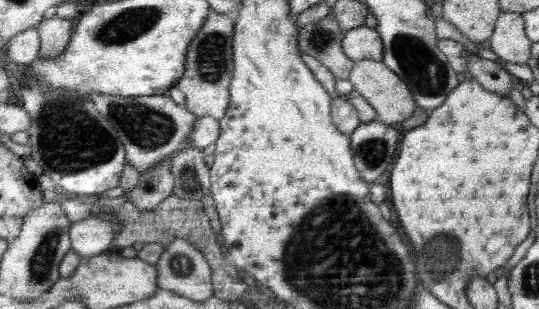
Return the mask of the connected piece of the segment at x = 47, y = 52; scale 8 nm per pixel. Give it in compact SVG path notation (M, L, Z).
M56 16L48 20L42 18L40 25L35 28L41 41L40 58L56 58L64 53L72 36L74 22L75 19L68 20Z

